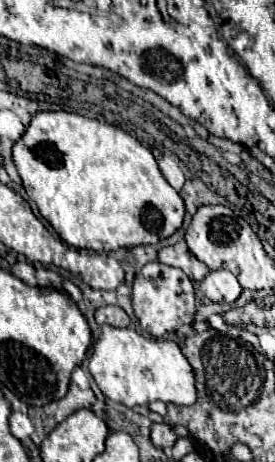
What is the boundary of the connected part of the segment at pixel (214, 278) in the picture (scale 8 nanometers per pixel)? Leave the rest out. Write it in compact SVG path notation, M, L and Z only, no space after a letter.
M225 269L209 271L209 275L199 283L199 289L215 303L233 303L241 295L237 277Z

